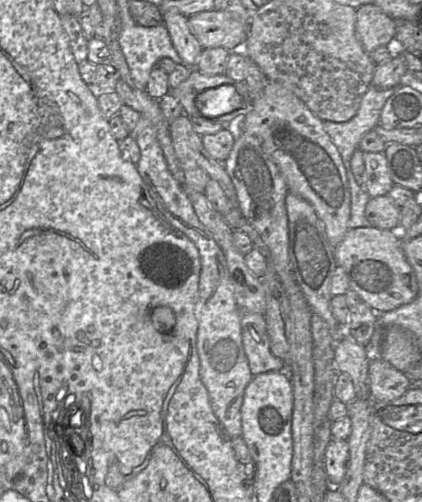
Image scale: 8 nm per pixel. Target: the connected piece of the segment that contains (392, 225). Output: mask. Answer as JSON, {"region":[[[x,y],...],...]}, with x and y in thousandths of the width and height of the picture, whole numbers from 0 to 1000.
{"region":[[[919,388],[877,394],[865,414],[874,452],[945,462],[950,412]]]}

